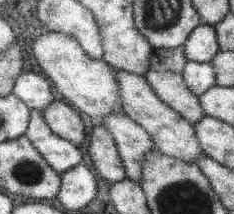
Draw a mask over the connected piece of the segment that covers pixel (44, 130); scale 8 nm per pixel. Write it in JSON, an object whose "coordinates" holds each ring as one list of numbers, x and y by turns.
{"coordinates":[[31,109,31,121,25,134,42,156,59,172,69,171,82,164,84,154,73,142,58,136,46,122,42,110]]}

